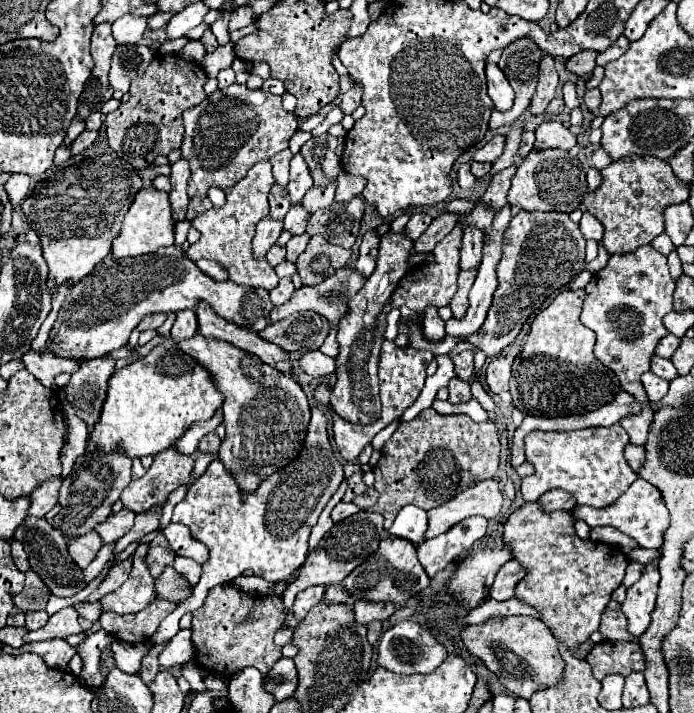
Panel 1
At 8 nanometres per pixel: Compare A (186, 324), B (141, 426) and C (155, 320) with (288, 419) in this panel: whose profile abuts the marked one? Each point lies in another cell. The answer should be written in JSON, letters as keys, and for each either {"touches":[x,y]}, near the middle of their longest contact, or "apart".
{"A":{"touches":[187,338]},"B":{"touches":[207,369]},"C":"apart"}

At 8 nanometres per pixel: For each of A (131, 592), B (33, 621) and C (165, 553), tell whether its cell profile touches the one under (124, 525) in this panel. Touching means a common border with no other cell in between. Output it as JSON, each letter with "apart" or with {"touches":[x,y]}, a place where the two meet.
{"A":"apart","B":"apart","C":"apart"}

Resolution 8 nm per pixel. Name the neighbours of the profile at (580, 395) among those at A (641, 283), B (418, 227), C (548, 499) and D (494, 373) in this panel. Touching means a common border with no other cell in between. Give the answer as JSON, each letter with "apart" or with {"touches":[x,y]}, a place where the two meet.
{"A":{"touches":[595,342]},"B":"apart","C":"apart","D":{"touches":[511,375]}}

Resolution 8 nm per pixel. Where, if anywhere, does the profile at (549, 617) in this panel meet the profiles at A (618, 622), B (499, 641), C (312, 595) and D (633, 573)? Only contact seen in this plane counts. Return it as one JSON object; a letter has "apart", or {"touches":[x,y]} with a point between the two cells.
{"A":{"touches":[600,618]},"B":{"touches":[549,629]},"C":"apart","D":{"touches":[625,572]}}

